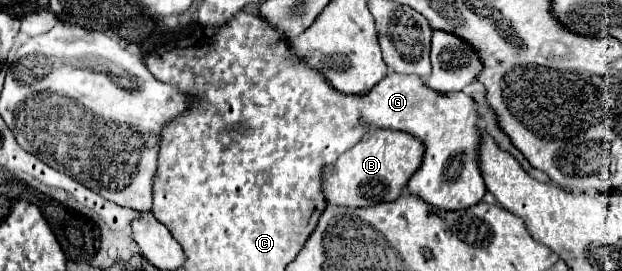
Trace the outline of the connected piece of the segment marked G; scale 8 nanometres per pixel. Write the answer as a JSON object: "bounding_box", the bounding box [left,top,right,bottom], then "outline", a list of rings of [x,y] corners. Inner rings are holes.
{"bounding_box":[360,71,486,211],"outline":[[[392,71],[362,95],[360,119],[364,125],[396,127],[422,141],[424,159],[418,171],[410,177],[410,193],[442,211],[466,209],[482,201],[486,183],[482,179],[482,169],[478,167],[478,147],[482,141],[482,131],[478,127],[480,115],[476,101],[468,93],[430,91],[426,79]]]}

